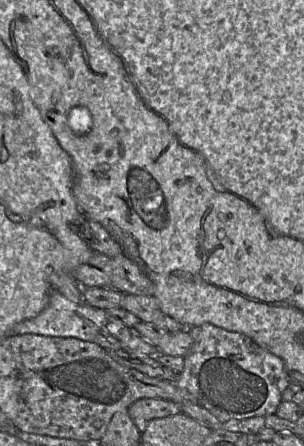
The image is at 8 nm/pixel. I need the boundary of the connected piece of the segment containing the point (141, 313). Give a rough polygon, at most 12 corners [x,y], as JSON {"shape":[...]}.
{"shape":[[123,293],[121,304],[169,333],[186,329],[154,295]]}

